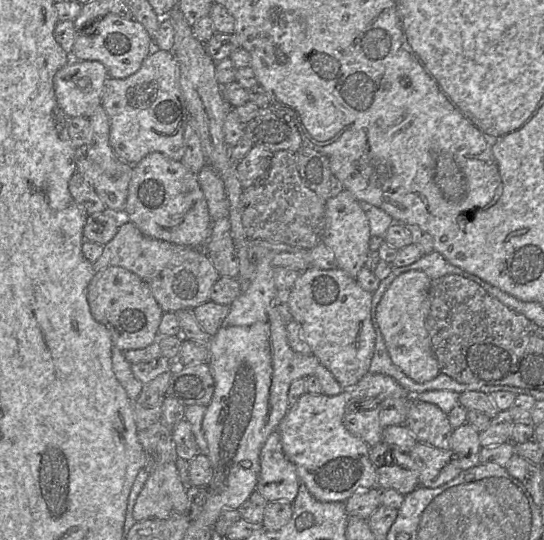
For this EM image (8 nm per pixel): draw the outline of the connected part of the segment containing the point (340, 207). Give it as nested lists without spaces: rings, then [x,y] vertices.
[[[344,189],[337,196],[325,201],[322,243],[334,253],[337,267],[355,279],[365,266],[370,238],[369,220],[359,202],[348,190]]]

